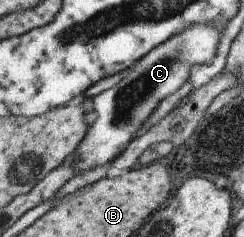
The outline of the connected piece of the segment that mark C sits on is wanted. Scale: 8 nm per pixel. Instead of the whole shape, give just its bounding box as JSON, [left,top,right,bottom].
[69,21,228,174]

